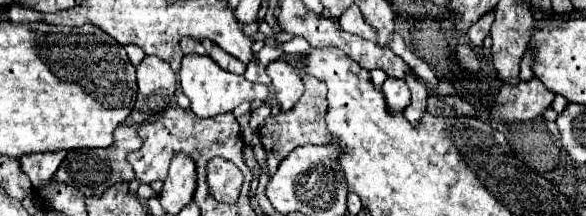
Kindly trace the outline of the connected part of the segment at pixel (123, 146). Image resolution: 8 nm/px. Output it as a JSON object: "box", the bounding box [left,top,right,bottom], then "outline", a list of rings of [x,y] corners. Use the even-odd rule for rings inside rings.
{"box":[54,126,142,196],"outline":[[[120,126],[120,130],[116,130],[116,142],[110,148],[96,148],[96,150],[70,150],[66,154],[66,160],[60,164],[58,172],[54,174],[56,180],[66,182],[68,186],[76,186],[84,196],[96,196],[96,194],[104,194],[104,190],[108,190],[110,186],[114,186],[116,182],[124,180],[132,180],[132,166],[128,164],[126,156],[134,150],[138,150],[142,146],[142,140],[136,132],[134,126]]]}

